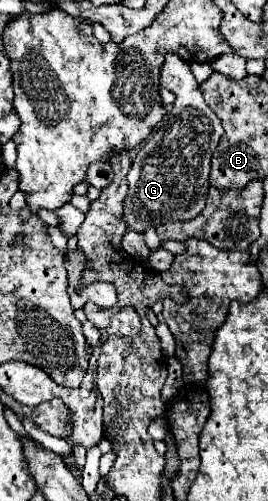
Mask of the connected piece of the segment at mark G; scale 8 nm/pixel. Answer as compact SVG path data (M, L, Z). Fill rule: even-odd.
M167 52L161 68L161 84L169 88L173 94L177 94L175 108L171 114L165 116L165 120L153 130L151 138L141 146L137 152L131 170L127 174L129 182L129 192L127 198L123 200L123 220L129 230L145 234L147 228L155 228L165 222L177 222L177 220L193 220L195 216L201 214L205 208L207 192L209 192L209 170L211 170L211 156L223 136L223 126L215 112L207 106L199 92L199 82L189 70L189 64L181 60L177 54Z

